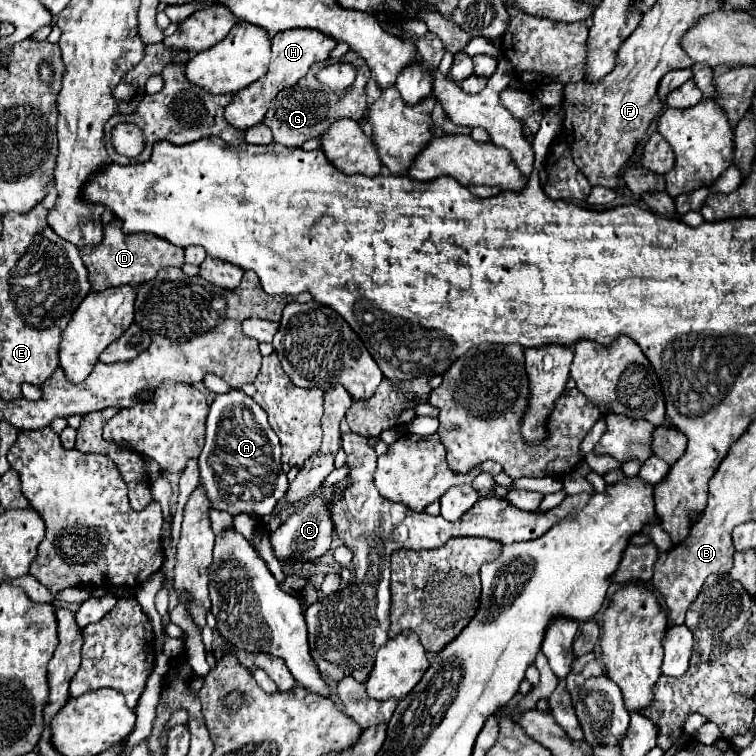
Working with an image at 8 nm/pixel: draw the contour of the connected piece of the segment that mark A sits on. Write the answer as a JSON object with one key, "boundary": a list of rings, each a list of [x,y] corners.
{"boundary":[[[242,390],[216,394],[216,398],[212,400],[210,414],[206,420],[206,442],[204,442],[204,450],[198,456],[198,466],[200,466],[200,486],[204,488],[212,508],[224,510],[228,514],[248,512],[258,516],[268,516],[288,490],[288,480],[280,464],[278,436],[268,426],[266,412]]]}

